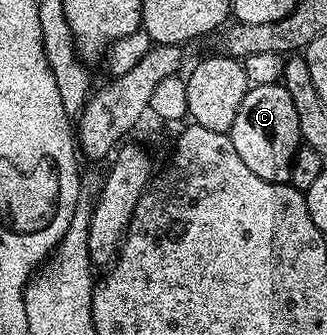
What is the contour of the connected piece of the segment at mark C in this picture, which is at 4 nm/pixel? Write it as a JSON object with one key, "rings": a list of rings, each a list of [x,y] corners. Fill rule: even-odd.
{"rings":[[[282,82],[248,86],[229,134],[233,149],[237,149],[237,157],[241,157],[241,161],[245,161],[245,165],[249,165],[257,177],[274,183],[291,182],[291,162],[295,150],[301,146],[301,140],[297,109],[293,109],[293,97],[289,97]]]}

